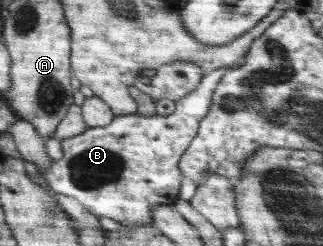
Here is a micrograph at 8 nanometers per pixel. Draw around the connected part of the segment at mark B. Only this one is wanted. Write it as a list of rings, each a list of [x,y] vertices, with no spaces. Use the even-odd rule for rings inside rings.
[[[243,59],[230,67],[212,70],[206,74],[194,91],[176,102],[175,110],[170,115],[162,116],[157,113],[146,117],[143,114],[132,113],[114,116],[108,125],[86,128],[80,135],[61,140],[62,157],[55,161],[48,171],[42,172],[42,177],[48,181],[54,192],[76,199],[96,217],[109,217],[122,226],[154,225],[152,211],[162,205],[173,206],[178,199],[182,181],[180,162],[183,153],[198,135],[199,125],[210,111],[219,81],[223,79],[225,73],[242,66]]]

